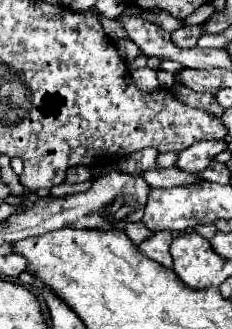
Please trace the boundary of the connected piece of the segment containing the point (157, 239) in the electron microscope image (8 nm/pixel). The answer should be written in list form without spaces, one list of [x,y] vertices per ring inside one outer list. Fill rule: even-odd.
[[[155,232],[151,238],[147,238],[145,242],[141,242],[141,246],[139,246],[139,250],[147,256],[147,258],[151,258],[151,260],[155,260],[155,262],[159,262],[161,266],[165,266],[165,268],[173,268],[173,260],[171,260],[171,254],[169,254],[169,246],[171,246],[171,232]]]

